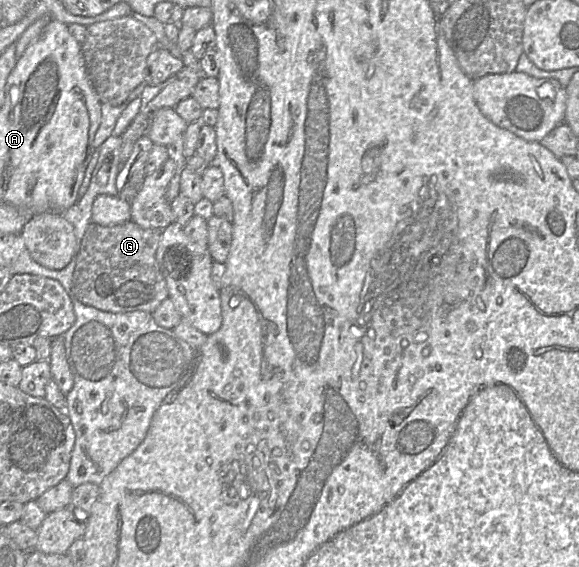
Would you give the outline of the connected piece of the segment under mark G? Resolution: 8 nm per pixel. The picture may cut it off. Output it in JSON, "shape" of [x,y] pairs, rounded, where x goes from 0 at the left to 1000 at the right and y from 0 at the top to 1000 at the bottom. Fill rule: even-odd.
{"shape":[[[230,390],[190,399],[154,395],[130,451],[124,503],[130,524],[183,550],[268,549],[292,524],[287,492],[269,457],[280,406],[249,404]]]}

